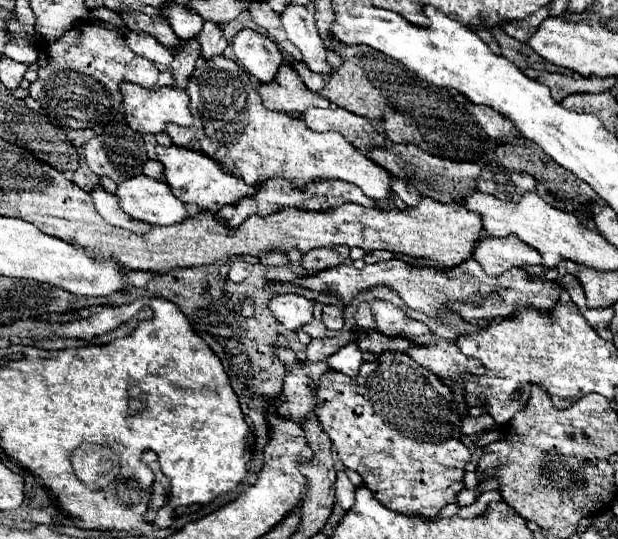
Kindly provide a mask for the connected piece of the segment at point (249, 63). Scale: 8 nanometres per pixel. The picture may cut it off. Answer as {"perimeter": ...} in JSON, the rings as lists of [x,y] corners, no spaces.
{"perimeter":[[[254,30],[238,32],[232,40],[232,48],[236,58],[262,84],[270,84],[276,78],[280,64],[284,62],[280,48],[272,40]]]}

